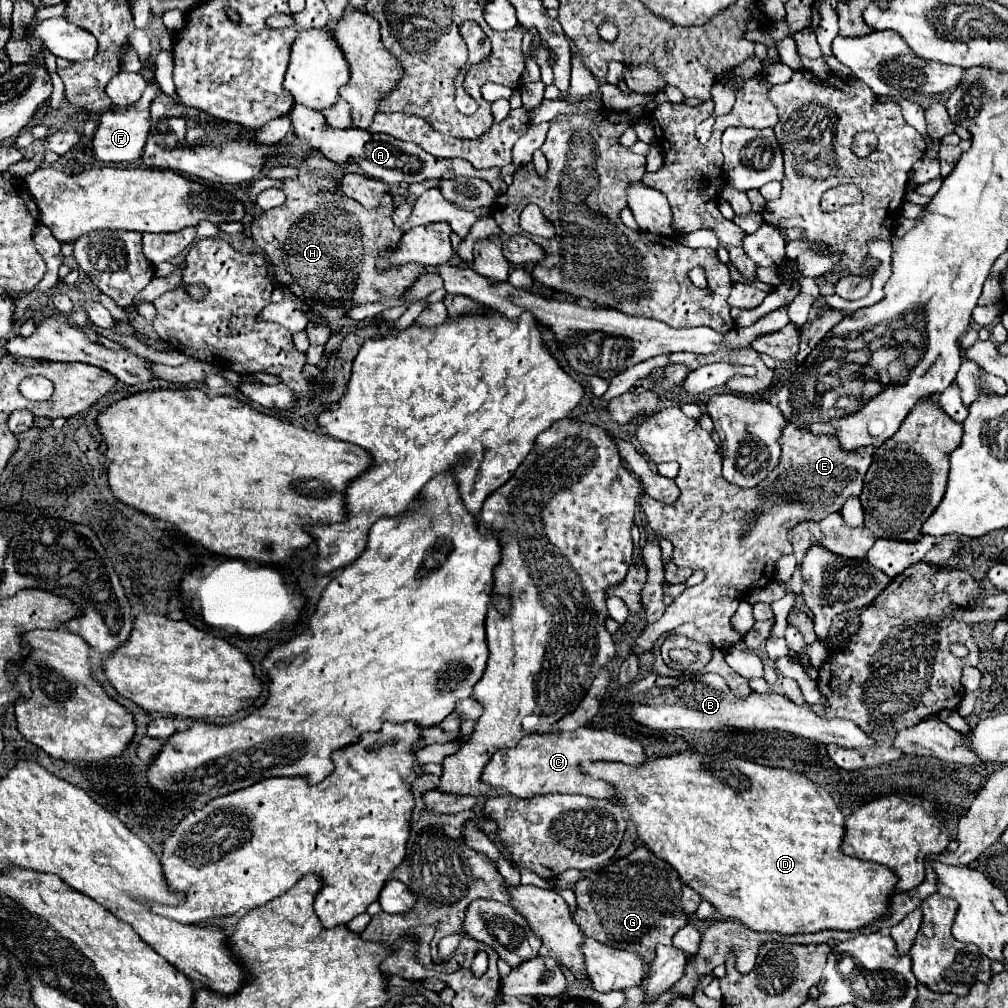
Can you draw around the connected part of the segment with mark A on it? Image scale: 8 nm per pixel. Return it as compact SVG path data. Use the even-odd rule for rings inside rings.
M295 104L293 112L289 116L293 120L293 130L295 130L297 138L307 140L311 148L319 150L321 154L325 154L329 160L333 160L337 164L343 164L343 158L353 156L359 162L359 168L361 168L363 174L367 174L371 178L377 178L377 180L383 180L387 184L401 184L401 180L407 180L409 184L413 184L413 182L423 182L425 178L459 178L459 176L467 176L467 178L487 180L497 194L507 192L507 184L501 178L501 168L475 170L469 162L463 162L459 158L453 158L453 160L431 158L431 154L423 152L413 142L397 140L391 134L373 134L373 132L359 130L359 128L337 130L337 128L331 128L325 122L321 112L309 110L307 106L301 106L301 104Z

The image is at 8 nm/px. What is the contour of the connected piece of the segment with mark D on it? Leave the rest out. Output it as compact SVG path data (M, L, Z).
M693 752L675 754L675 756L667 756L667 758L655 758L655 760L641 764L641 766L627 766L627 764L619 764L619 762L591 762L591 764L587 762L587 764L583 764L583 770L587 774L591 774L593 778L601 778L617 788L617 792L619 792L617 796L621 800L625 800L623 808L629 812L631 820L637 824L637 834L643 840L643 844L647 844L649 850L653 854L657 854L659 858L663 856L663 860L667 860L679 872L681 882L695 888L695 892L699 892L705 900L709 900L721 912L723 918L739 920L757 932L813 934L813 932L821 932L821 930L855 932L855 930L871 926L873 922L877 922L879 918L883 918L889 912L889 902L891 902L889 898L895 894L897 876L891 874L889 868L885 868L877 862L867 862L867 860L859 860L859 858L843 854L843 850L841 850L841 842L845 836L843 814L839 812L835 800L829 796L829 792L823 786L811 782L807 776L803 776L799 772L789 772L785 768L759 766L759 764L753 764L753 762L747 762L741 758L721 762L715 756L703 756L703 754L693 754Z

